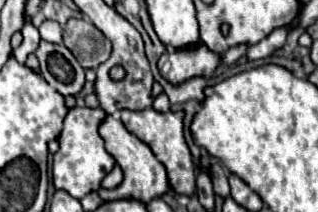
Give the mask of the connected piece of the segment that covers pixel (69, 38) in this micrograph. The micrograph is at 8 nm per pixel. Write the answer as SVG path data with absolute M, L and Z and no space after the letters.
M69 19L63 27L63 43L85 69L97 69L111 53L109 39L89 19Z

